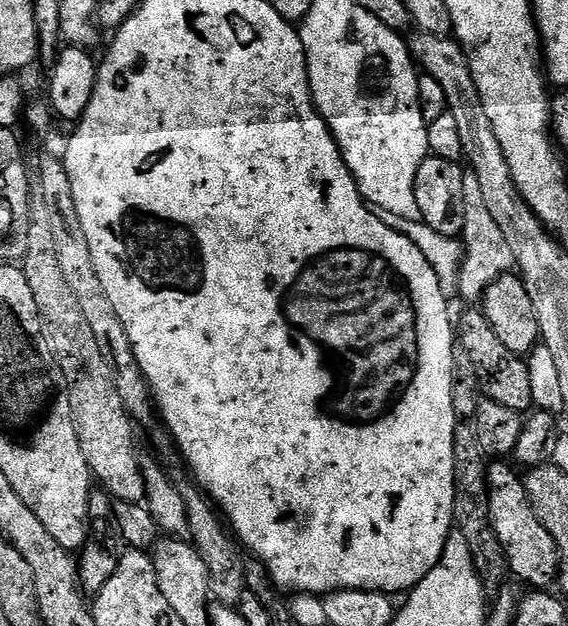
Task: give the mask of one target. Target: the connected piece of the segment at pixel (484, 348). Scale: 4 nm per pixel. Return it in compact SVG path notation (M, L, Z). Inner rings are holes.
M473 307L470 313L465 313L455 325L455 337L459 347L467 355L471 355L471 364L475 366L477 384L481 386L482 394L488 400L499 403L503 407L511 407L511 411L524 414L533 409L531 399L531 371L528 360L522 354L507 351L507 347L495 335L491 323L487 323L480 308Z

